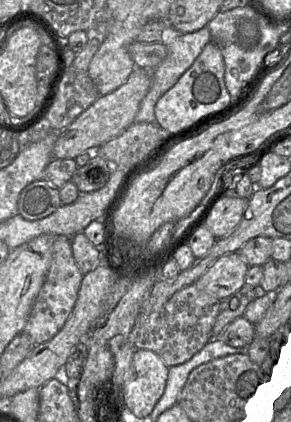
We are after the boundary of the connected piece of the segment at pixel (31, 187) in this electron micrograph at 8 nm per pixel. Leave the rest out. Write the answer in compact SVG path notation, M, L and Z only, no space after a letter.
M36 180L27 185L17 201L18 214L26 220L45 218L61 205L59 189L44 180Z

